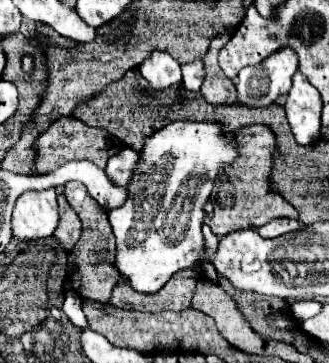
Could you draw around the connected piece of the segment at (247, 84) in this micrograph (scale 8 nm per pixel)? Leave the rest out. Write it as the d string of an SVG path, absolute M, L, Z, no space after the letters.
M279 49L277 57L269 57L263 65L241 69L237 83L239 103L251 107L267 107L275 103L277 97L289 93L291 77L297 71L297 65L299 61L293 49Z

